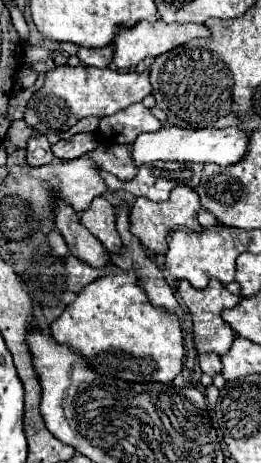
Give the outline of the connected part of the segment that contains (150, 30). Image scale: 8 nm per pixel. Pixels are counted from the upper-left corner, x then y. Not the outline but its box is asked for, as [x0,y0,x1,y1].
[113,21,209,69]

